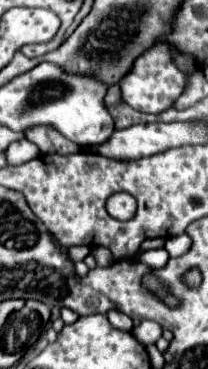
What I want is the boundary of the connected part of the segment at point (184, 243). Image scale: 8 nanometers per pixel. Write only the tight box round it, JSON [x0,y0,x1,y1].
[164,234,192,256]

